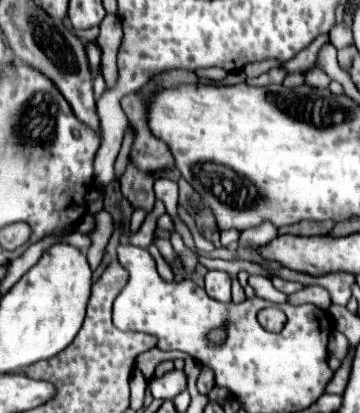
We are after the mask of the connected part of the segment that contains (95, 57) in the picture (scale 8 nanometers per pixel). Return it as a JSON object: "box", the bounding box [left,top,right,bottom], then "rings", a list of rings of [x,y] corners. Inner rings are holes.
{"box":[84,41,102,73],"rings":[[[94,41],[94,43],[84,43],[84,47],[86,47],[86,55],[88,55],[88,63],[90,63],[92,73],[98,73],[100,71],[100,61],[102,61],[100,45]]]}

